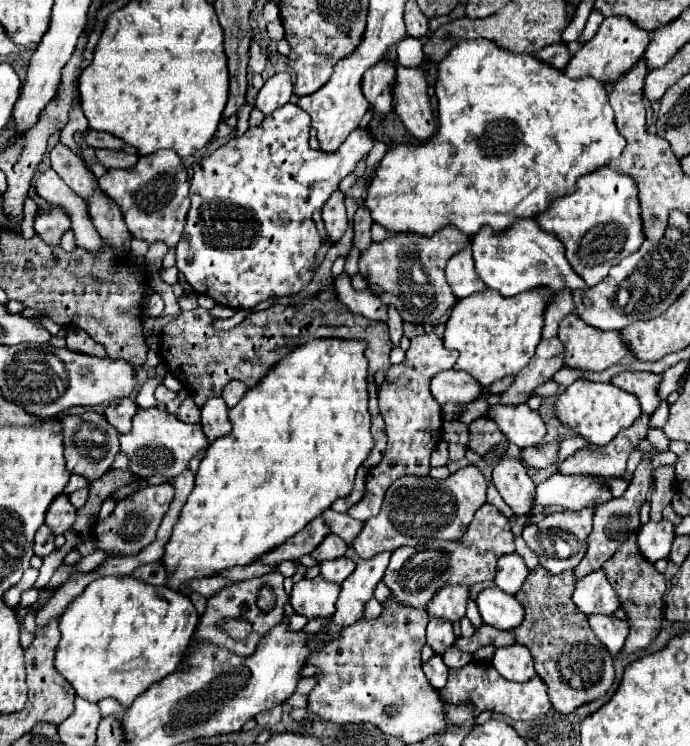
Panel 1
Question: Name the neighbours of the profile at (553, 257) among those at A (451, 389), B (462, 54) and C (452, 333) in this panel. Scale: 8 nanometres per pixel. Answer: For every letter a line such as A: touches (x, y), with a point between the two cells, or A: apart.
A: apart
B: touches (502, 231)
C: touches (521, 292)

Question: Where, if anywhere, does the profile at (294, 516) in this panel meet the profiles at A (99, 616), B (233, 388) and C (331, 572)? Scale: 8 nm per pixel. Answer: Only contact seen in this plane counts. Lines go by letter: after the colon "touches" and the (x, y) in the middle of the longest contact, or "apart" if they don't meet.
A: touches (175, 590)
B: touches (240, 399)
C: apart

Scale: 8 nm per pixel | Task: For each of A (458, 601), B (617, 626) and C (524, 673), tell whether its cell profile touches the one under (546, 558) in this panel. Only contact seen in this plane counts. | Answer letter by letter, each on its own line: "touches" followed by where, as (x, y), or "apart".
A: apart
B: apart
C: apart

